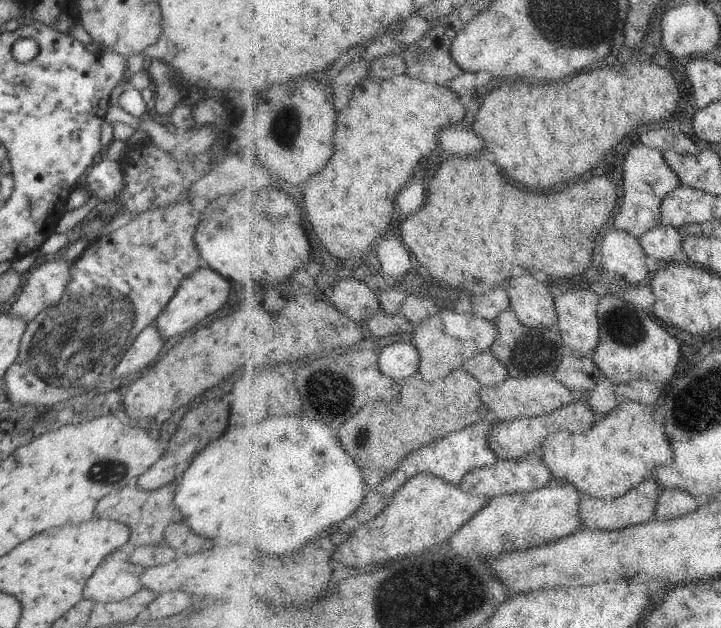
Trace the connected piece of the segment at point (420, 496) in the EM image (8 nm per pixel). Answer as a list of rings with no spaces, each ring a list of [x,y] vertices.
[[[424,473],[410,480],[390,503],[389,508],[375,520],[368,522],[344,542],[334,560],[338,566],[368,568],[376,564],[388,564],[406,554],[422,554],[434,546],[453,541],[454,536],[472,522],[491,499],[488,496],[466,492],[461,486],[450,484],[446,478]]]

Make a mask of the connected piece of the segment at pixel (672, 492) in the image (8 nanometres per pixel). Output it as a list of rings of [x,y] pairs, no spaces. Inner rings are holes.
[[[666,489],[662,498],[660,498],[660,508],[656,512],[657,520],[676,520],[694,512],[698,504],[703,500],[696,499],[690,492],[678,489]]]

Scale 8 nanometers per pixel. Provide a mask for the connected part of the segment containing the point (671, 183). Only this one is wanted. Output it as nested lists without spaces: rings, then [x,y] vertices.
[[[641,143],[630,150],[625,163],[624,205],[619,210],[614,228],[626,230],[638,239],[663,225],[663,204],[668,194],[683,186],[678,173],[668,164],[661,149]]]

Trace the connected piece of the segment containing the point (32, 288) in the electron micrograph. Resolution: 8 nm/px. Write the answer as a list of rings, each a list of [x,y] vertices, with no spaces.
[[[62,257],[39,261],[32,268],[26,285],[19,291],[18,300],[6,308],[7,313],[20,316],[28,324],[38,314],[58,305],[70,282],[70,266],[73,262],[62,260]]]

